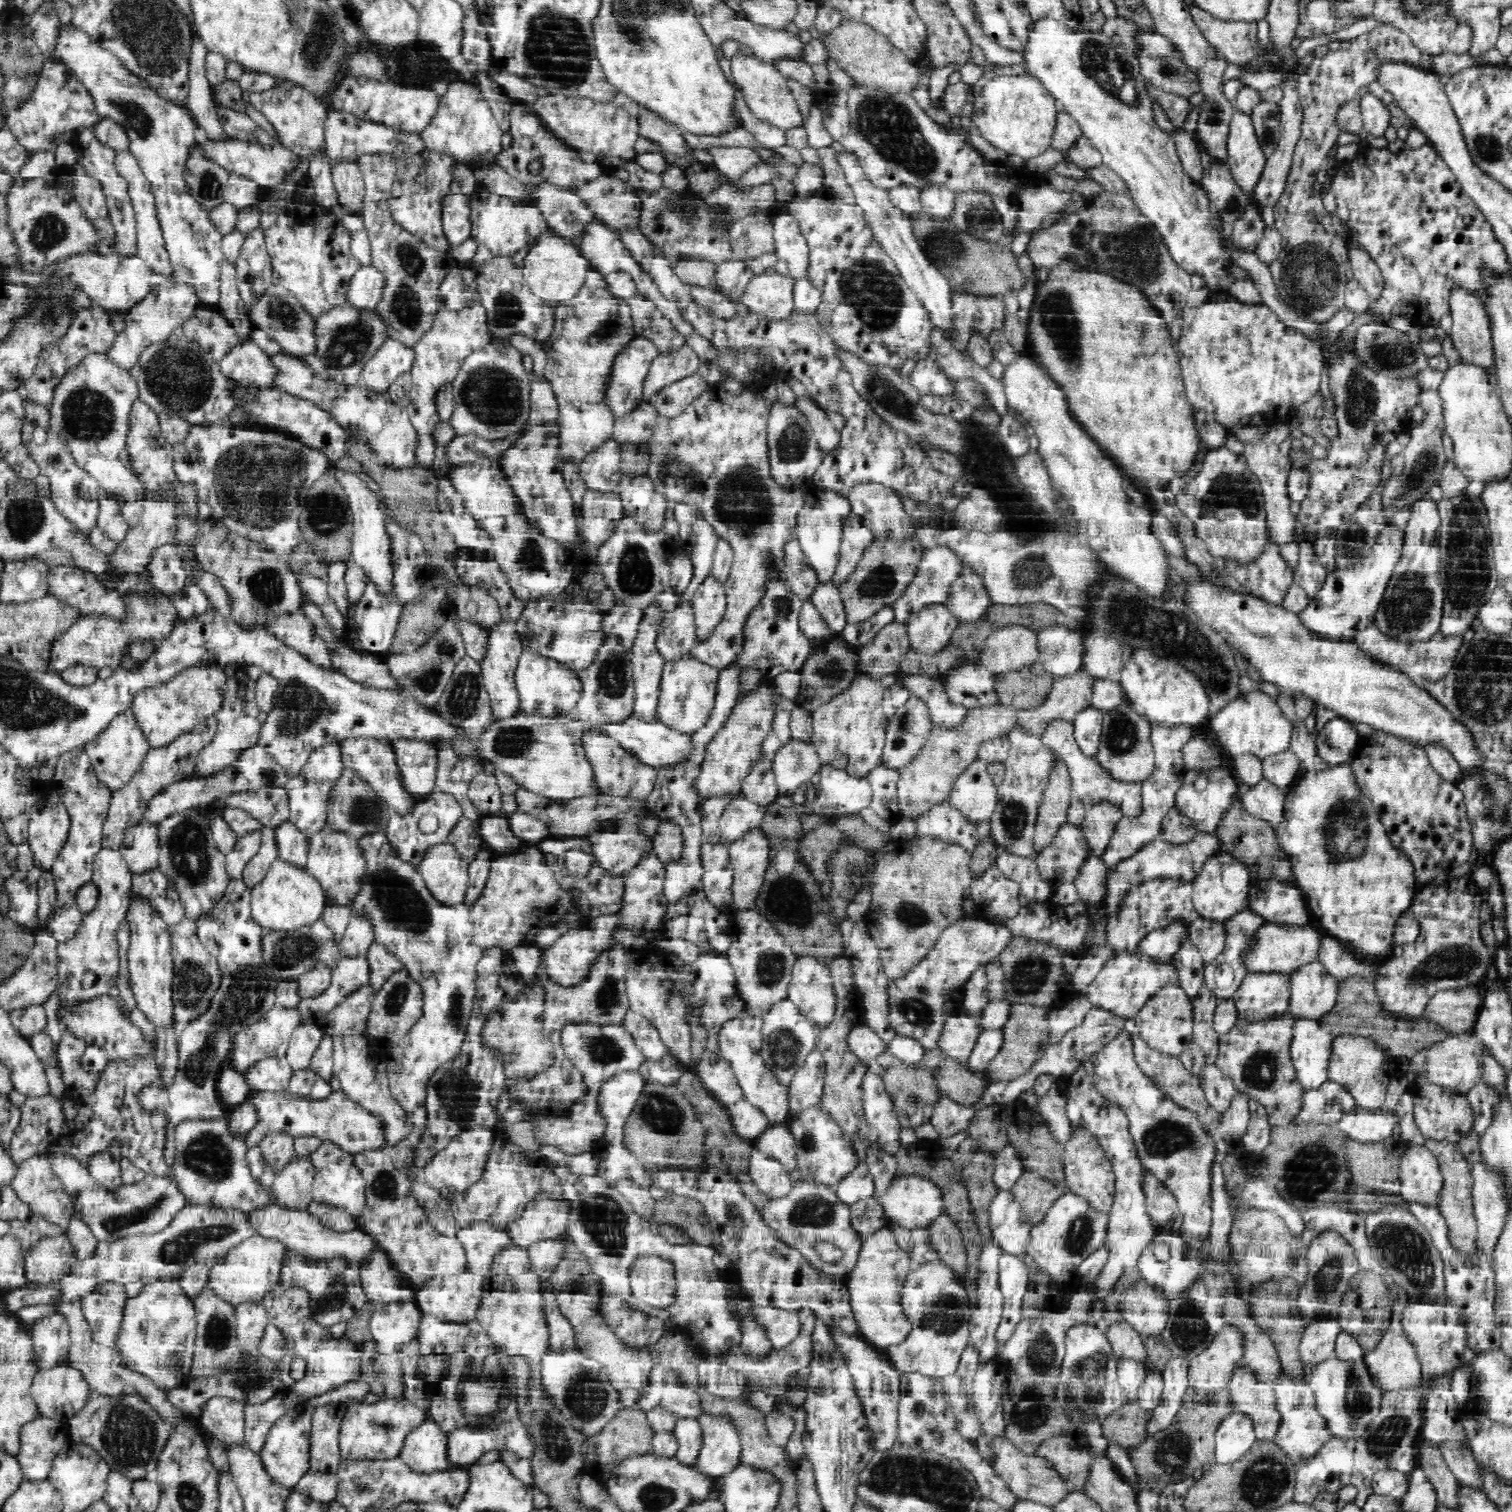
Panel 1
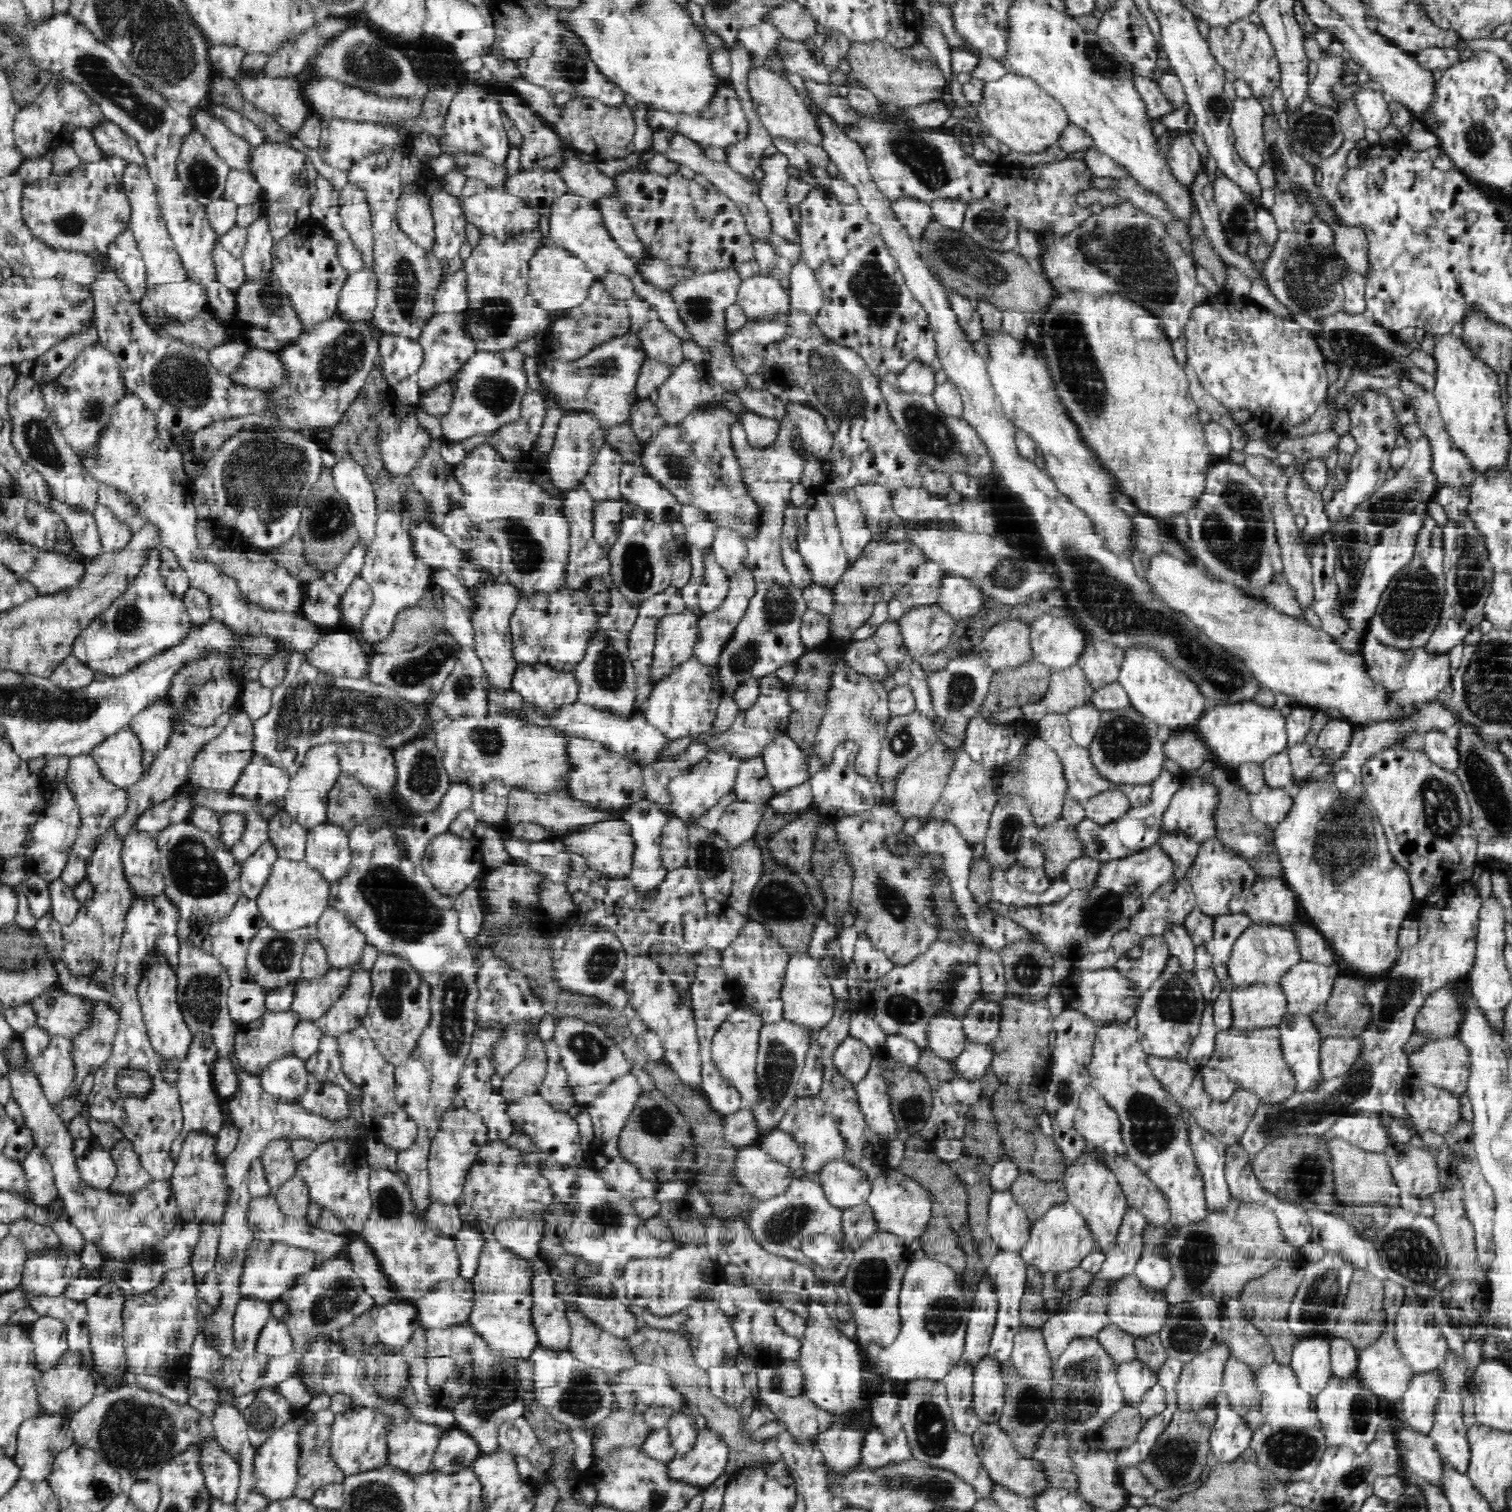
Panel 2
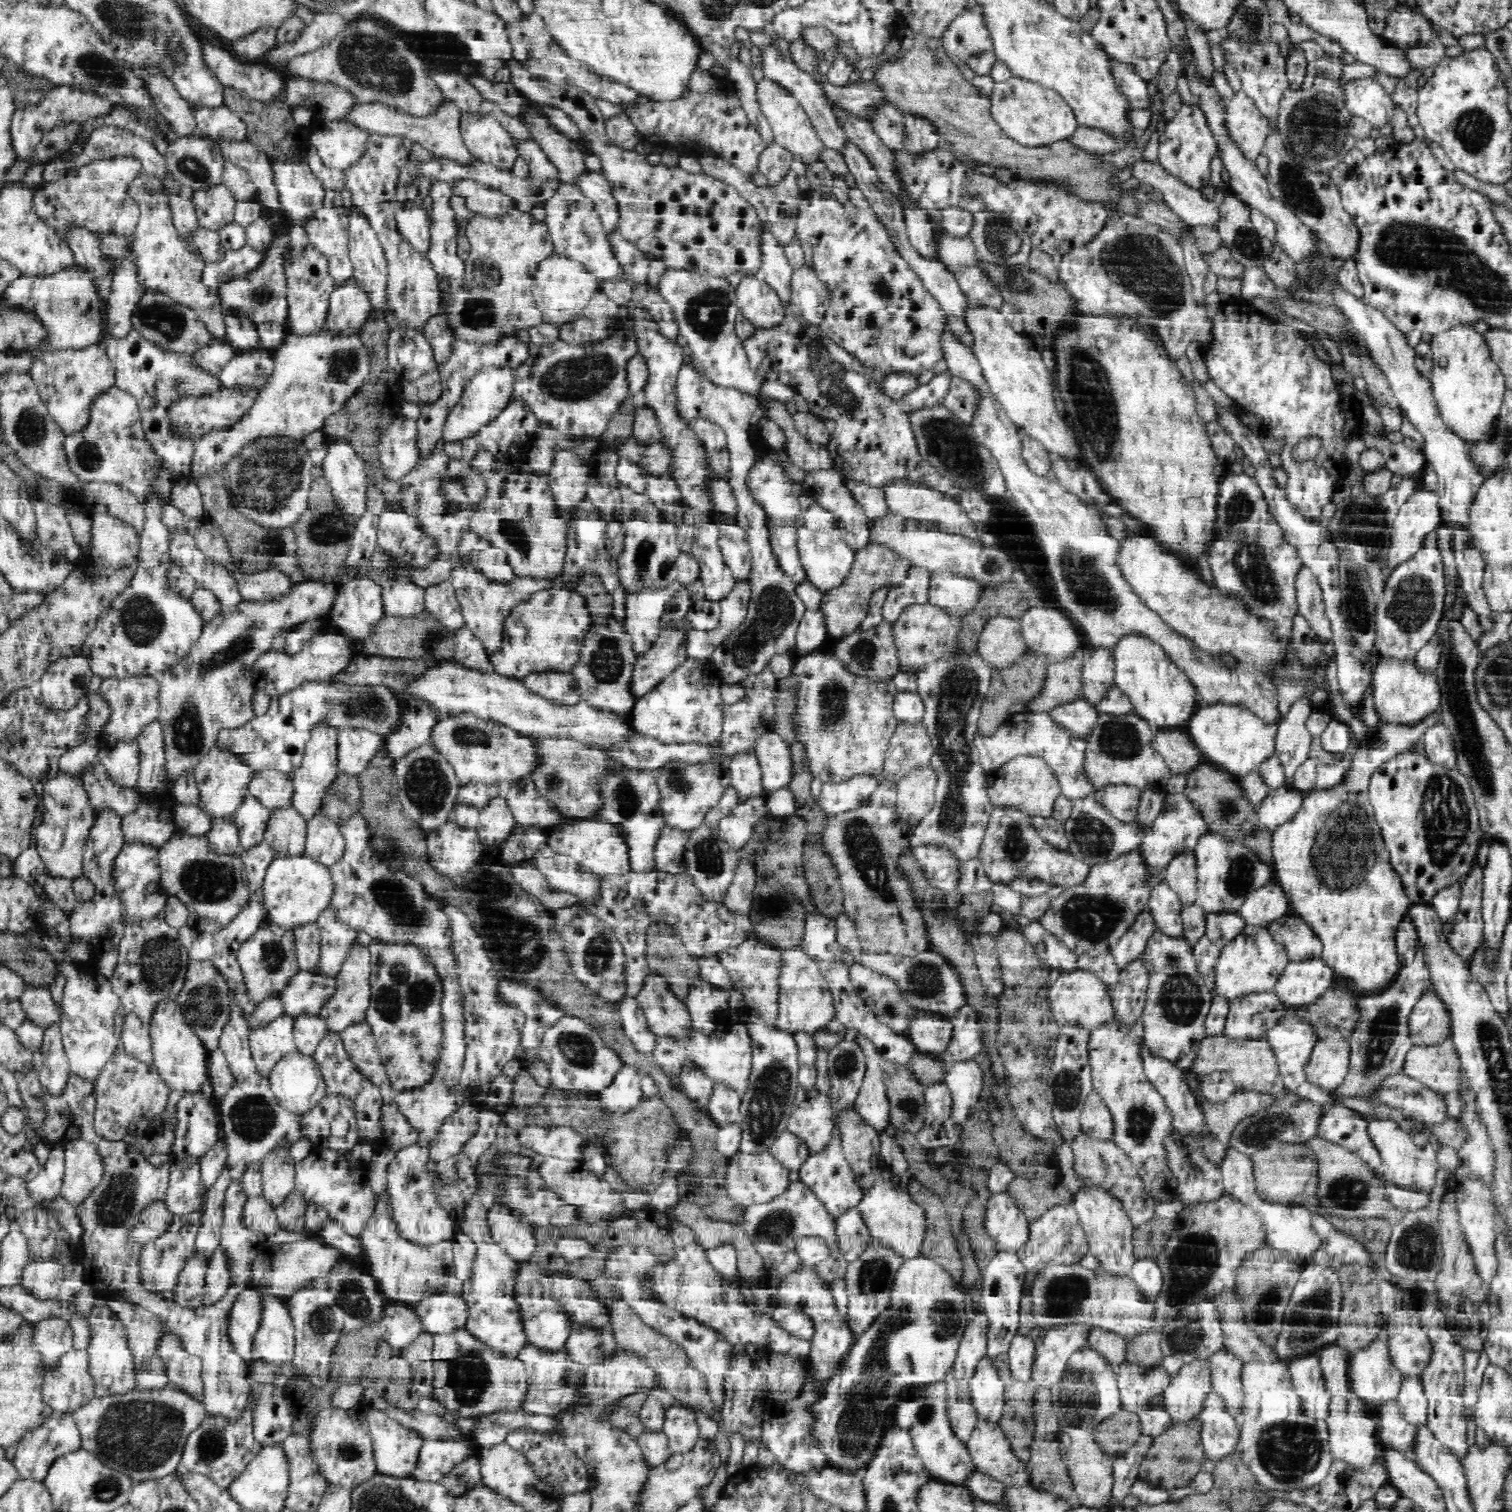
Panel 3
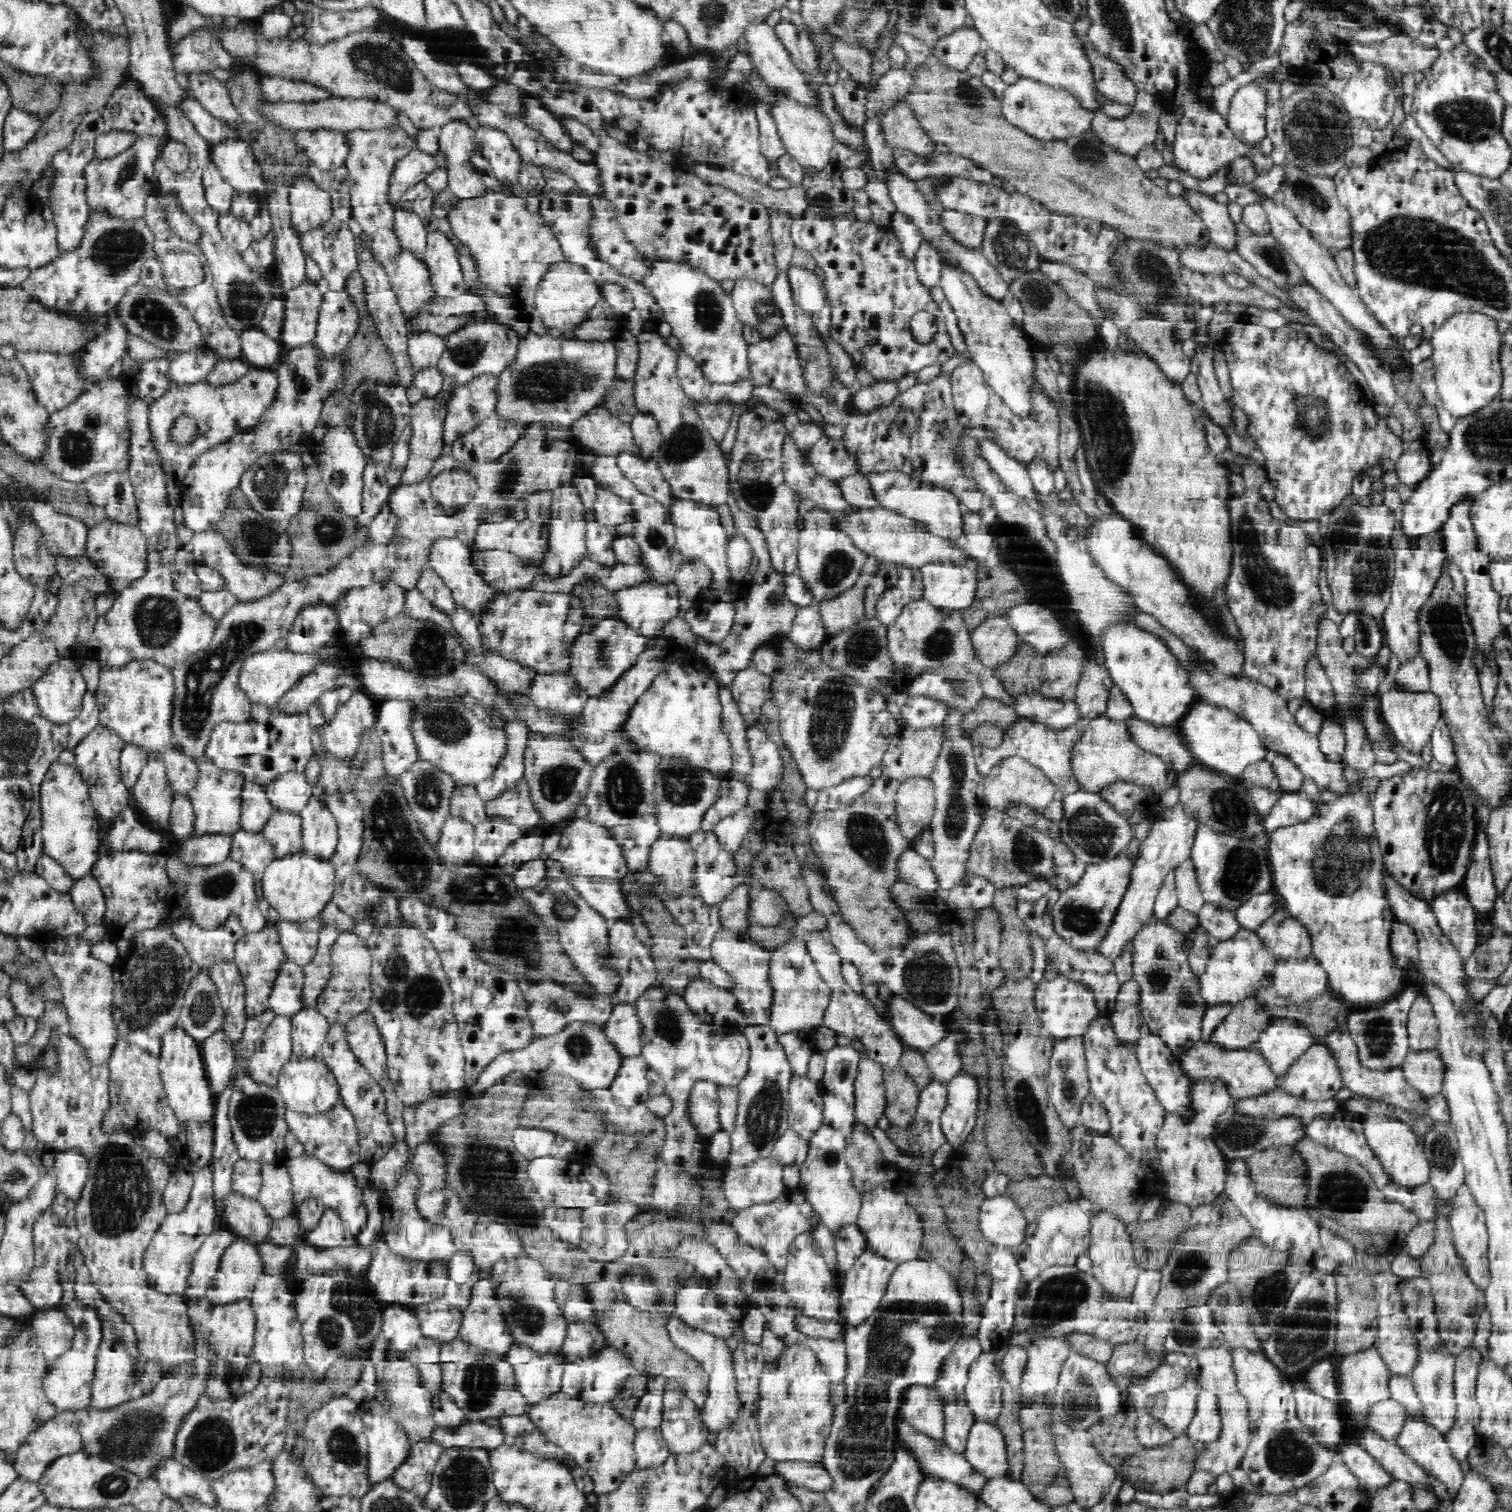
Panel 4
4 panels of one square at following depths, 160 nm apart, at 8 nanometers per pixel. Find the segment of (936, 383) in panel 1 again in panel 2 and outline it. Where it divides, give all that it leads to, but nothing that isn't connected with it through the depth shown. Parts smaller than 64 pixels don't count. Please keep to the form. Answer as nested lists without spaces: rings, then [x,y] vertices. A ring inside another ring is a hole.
[[[914,361],[897,376],[895,384],[902,393],[933,395],[935,373],[930,365]]]

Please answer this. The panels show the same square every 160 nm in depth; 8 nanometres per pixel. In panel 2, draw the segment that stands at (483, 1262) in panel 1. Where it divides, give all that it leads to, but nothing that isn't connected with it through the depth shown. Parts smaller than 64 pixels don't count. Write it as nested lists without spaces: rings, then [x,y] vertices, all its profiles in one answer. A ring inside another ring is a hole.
[[[461,1230],[454,1236],[458,1259],[460,1259],[460,1276],[471,1279],[478,1270],[478,1258],[484,1246],[482,1235],[478,1235],[476,1230]]]

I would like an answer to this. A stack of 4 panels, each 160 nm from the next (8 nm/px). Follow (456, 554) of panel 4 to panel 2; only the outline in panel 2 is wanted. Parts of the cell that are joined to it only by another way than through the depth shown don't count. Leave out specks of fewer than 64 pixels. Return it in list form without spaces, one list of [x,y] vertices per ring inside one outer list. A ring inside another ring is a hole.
[[[500,580],[498,582],[478,582],[477,585],[468,587],[467,592],[471,595],[473,609],[470,610],[471,627],[475,640],[475,651],[481,658],[488,682],[490,685],[498,685],[509,689],[511,680],[517,664],[512,656],[511,632],[509,629],[509,620],[514,614],[518,601],[524,596],[521,590],[508,582]]]

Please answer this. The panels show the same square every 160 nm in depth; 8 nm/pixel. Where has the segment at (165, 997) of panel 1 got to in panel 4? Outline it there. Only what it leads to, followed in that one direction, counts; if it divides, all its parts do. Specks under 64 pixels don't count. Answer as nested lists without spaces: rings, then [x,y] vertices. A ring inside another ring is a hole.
[[[180,1026],[162,1038],[162,1050],[159,1055],[160,1074],[163,1089],[170,1108],[182,1124],[212,1124],[216,1106],[216,1094],[210,1088],[201,1057],[200,1042],[192,1038]]]

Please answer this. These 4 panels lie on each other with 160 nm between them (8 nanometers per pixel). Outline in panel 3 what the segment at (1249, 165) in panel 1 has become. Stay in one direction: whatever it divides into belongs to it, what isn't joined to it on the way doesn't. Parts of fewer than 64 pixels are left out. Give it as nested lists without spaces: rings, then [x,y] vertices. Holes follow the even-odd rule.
[[[1244,89],[1235,92],[1226,102],[1225,126],[1242,154],[1252,161],[1260,153],[1270,134],[1268,120],[1263,117],[1254,99]]]

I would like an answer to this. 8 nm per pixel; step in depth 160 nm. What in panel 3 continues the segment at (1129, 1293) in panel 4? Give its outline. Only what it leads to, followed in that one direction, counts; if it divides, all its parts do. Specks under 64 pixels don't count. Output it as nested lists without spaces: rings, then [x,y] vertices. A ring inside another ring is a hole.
[[[1082,1183],[1082,1188],[1078,1194],[1073,1196],[1072,1203],[1086,1234],[1089,1245],[1088,1253],[1098,1261],[1099,1270],[1110,1277],[1123,1278],[1128,1276],[1134,1262],[1137,1261],[1132,1245],[1135,1226],[1128,1219],[1120,1201],[1095,1186],[1085,1186]]]

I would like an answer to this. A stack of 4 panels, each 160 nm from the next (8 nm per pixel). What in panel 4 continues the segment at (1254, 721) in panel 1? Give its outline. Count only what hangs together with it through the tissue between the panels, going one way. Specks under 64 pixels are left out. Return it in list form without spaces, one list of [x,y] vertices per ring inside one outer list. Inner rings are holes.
[[[1197,700],[1193,704],[1177,725],[1184,745],[1193,758],[1200,760],[1200,766],[1239,779],[1246,767],[1264,759],[1267,751],[1262,747],[1255,727],[1249,722],[1226,708],[1204,700]]]

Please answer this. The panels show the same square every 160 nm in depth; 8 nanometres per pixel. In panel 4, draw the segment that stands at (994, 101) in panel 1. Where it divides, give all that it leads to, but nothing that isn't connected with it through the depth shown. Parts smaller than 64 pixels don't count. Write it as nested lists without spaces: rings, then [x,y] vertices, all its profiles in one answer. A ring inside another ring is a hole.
[[[1020,78],[1016,84],[1008,85],[1004,96],[1002,96],[1001,103],[1002,113],[1012,125],[1016,125],[1025,130],[1030,136],[1044,141],[1062,140],[1082,134],[1091,127],[1093,118],[1098,111],[1082,106],[1081,102],[1078,102],[1078,99],[1072,93],[1060,86],[1053,87],[1052,85],[1039,83],[1031,78]]]

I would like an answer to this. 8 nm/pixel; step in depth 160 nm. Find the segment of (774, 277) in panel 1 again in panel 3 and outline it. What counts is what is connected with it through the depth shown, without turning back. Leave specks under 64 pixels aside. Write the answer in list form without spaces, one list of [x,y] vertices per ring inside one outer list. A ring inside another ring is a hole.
[[[760,276],[742,278],[735,296],[740,315],[756,329],[772,329],[785,320],[785,309],[778,295]]]

